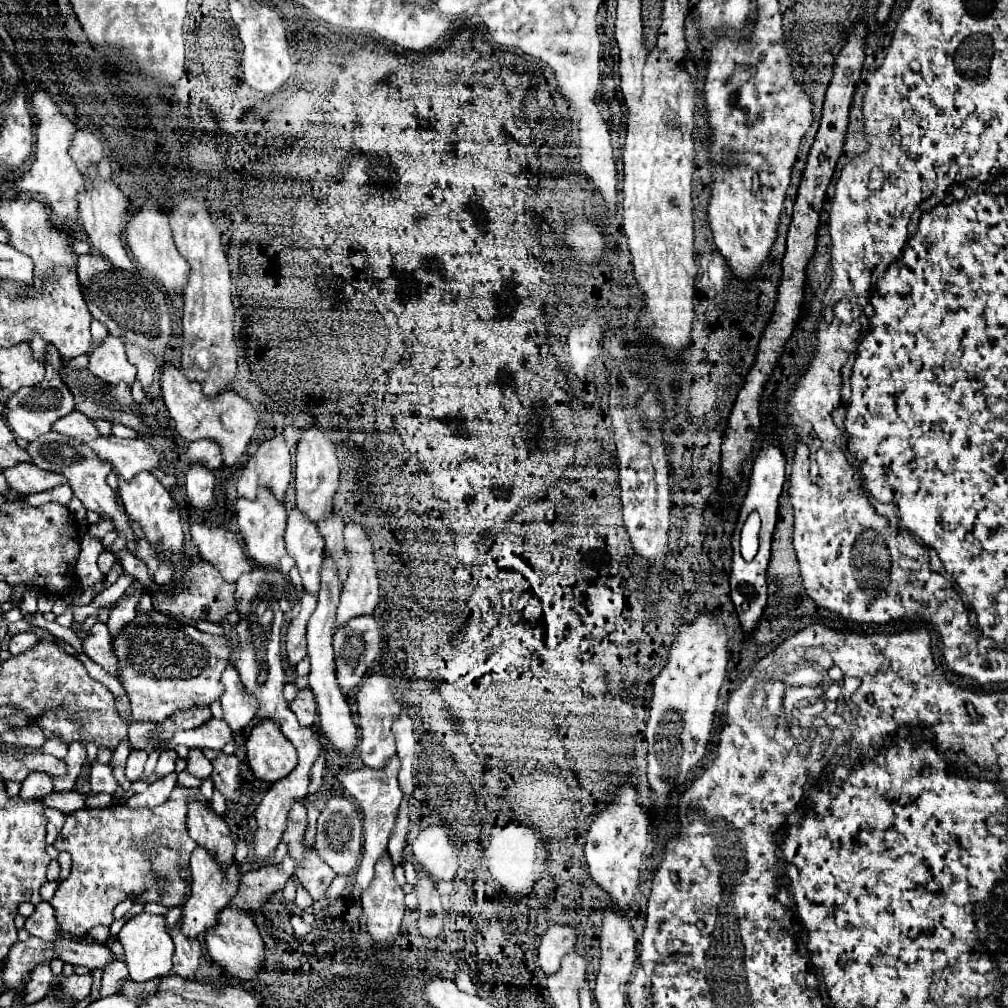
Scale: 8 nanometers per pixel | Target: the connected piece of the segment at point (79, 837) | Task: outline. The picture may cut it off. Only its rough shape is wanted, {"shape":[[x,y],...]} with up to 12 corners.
{"shape":[[188,804],[66,814],[72,856],[52,904],[60,928],[110,926],[126,898],[190,896]]}

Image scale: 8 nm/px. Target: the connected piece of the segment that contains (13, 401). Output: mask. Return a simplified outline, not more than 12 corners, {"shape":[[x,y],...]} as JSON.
{"shape":[[46,362],[38,386],[6,402],[6,422],[32,442],[74,410],[72,392]]}

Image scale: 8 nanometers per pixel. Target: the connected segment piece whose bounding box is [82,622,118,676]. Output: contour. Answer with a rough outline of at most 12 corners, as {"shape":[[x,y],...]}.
{"shape":[[96,622],[82,642],[90,660],[116,676],[110,632]]}

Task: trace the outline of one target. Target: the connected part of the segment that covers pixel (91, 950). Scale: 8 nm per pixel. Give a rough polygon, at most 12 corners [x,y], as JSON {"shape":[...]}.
{"shape":[[56,938],[62,962],[104,968],[114,958],[102,944]]}

